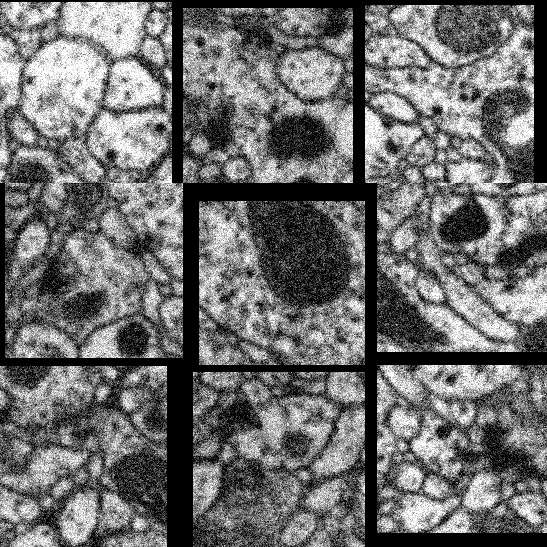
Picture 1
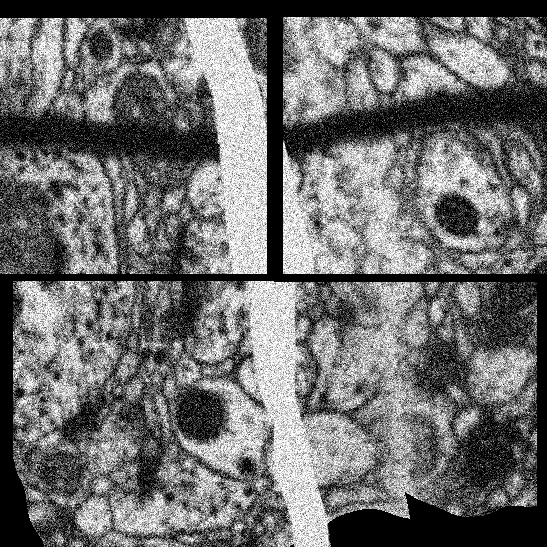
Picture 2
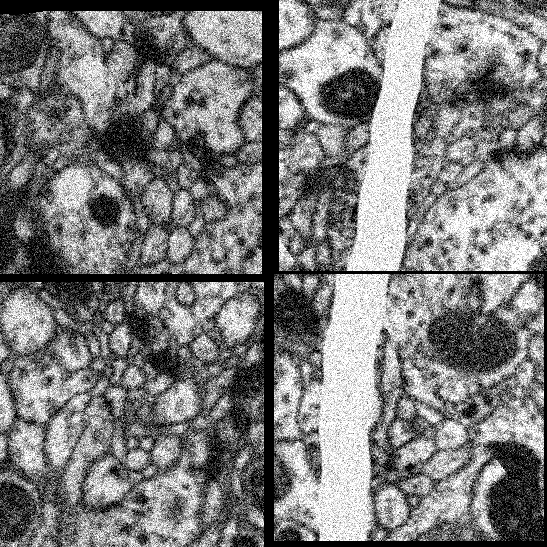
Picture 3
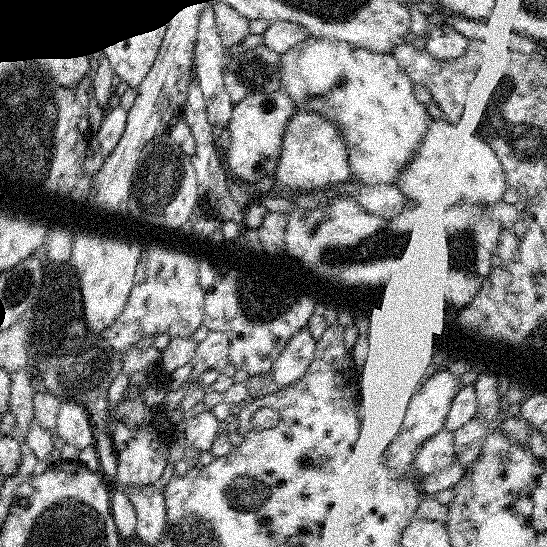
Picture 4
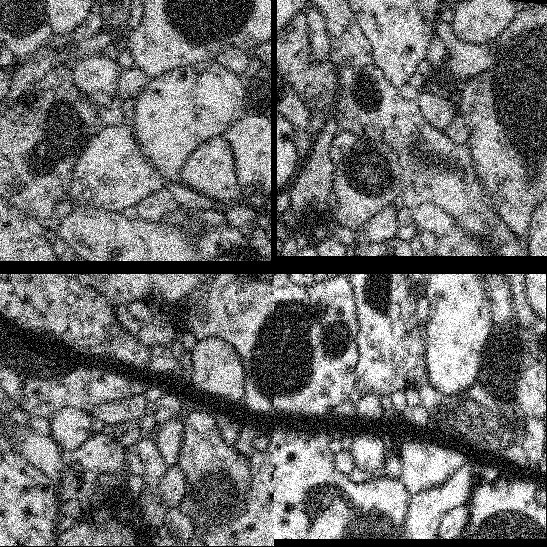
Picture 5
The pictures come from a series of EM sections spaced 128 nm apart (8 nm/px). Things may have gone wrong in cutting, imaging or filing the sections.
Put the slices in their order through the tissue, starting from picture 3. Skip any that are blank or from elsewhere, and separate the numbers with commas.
3, 2, 1, 5, 4

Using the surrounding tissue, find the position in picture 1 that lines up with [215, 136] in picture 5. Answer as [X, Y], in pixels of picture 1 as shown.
[99, 100]

